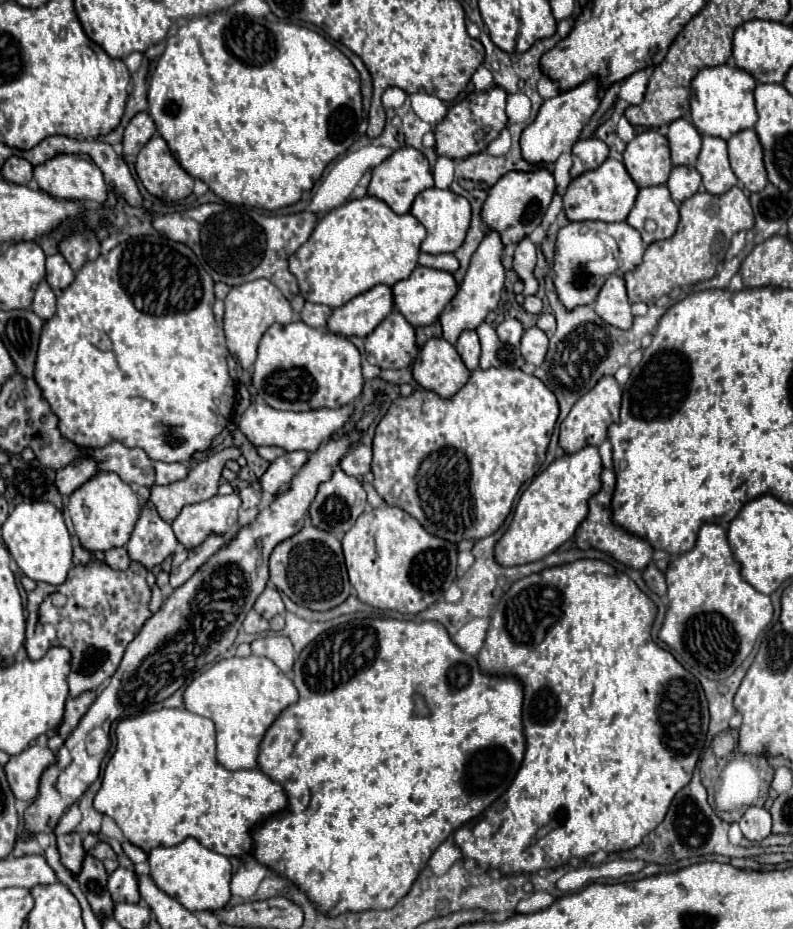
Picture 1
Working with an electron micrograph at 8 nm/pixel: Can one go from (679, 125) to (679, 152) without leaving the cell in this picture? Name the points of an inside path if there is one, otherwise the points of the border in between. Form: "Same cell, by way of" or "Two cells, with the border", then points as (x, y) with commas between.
Same cell, by way of (675, 139)

